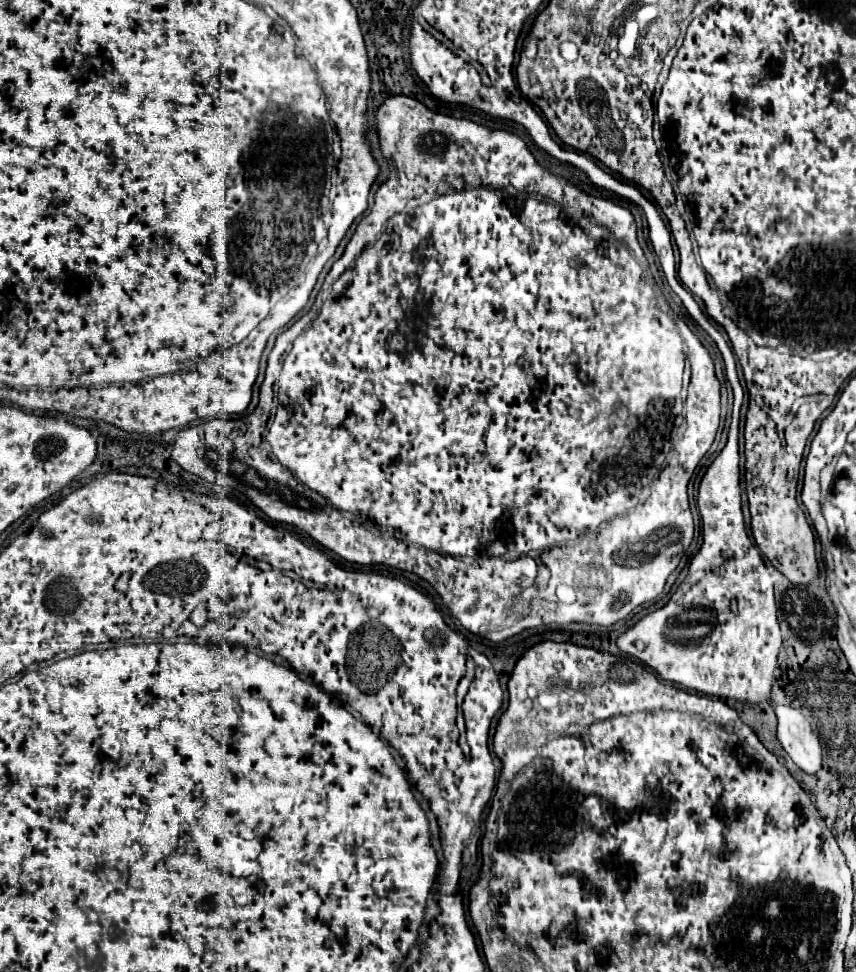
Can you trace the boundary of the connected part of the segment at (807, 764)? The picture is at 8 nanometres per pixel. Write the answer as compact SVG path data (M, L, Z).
M784 705L774 707L777 717L776 737L790 759L808 775L822 769L822 743L812 731L810 721L801 711Z

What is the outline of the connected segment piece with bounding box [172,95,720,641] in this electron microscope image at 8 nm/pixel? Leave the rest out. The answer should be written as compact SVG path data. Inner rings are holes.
M392 95L388 97L378 109L376 109L376 133L378 133L378 143L380 143L380 151L384 155L384 159L390 159L394 161L396 165L396 173L398 173L398 179L386 179L380 189L376 191L376 203L374 203L374 209L370 215L366 215L344 255L334 263L332 271L328 273L326 277L326 283L318 295L318 301L316 301L316 307L318 307L318 313L314 311L314 315L308 319L308 329L302 331L302 327L298 325L298 321L282 331L276 339L276 345L272 349L270 355L276 355L282 357L286 355L284 363L282 363L282 371L280 371L280 379L278 379L278 407L276 407L276 415L274 415L274 421L272 421L272 427L268 431L268 439L264 437L264 427L262 427L262 435L254 435L250 437L250 423L248 423L248 415L240 417L240 419L212 419L212 421L206 421L202 425L196 425L196 427L188 427L188 429L182 429L178 431L176 435L176 443L174 443L174 449L172 449L172 459L188 473L194 473L210 483L218 483L222 487L232 487L232 489L238 489L240 493L244 493L256 507L260 507L270 519L274 521L282 521L282 523L292 523L296 525L298 529L306 531L312 539L316 539L318 543L322 543L324 547L332 549L334 553L338 553L340 557L344 557L346 561L352 561L352 563L360 563L360 565L370 565L370 563L376 563L376 565L388 565L388 567L396 567L396 569L404 569L404 571L412 571L416 573L418 577L422 577L424 581L428 581L436 593L442 597L444 605L450 609L450 613L460 621L460 625L464 629L468 629L470 633L476 633L480 637L486 637L490 641L504 641L524 629L532 629L532 627L540 627L540 625L568 625L568 623L574 623L574 621L580 621L580 623L596 623L596 625L614 625L616 621L624 619L634 607L642 605L642 603L648 603L652 601L654 597L658 597L666 585L666 579L668 575L678 567L684 551L688 549L690 541L692 541L692 535L694 535L694 521L692 521L692 513L690 513L690 507L688 507L688 493L686 493L686 487L688 487L688 481L698 465L698 461L704 457L704 453L710 449L714 437L716 437L716 429L718 429L718 423L720 423L720 383L714 375L714 365L712 365L712 359L708 355L708 351L704 349L704 345L696 339L696 335L690 331L690 328L686 322L676 314L669 306L666 298L664 297L662 291L655 283L654 278L651 273L646 273L649 264L644 255L644 252L639 244L637 238L637 226L634 223L634 217L628 209L612 203L612 201L606 201L606 199L600 199L600 197L590 197L586 193L582 193L580 189L576 189L574 185L566 183L564 179L552 175L548 169L542 169L532 153L528 151L526 143L514 135L514 133L506 133L506 131L492 131L484 125L478 125L474 121L468 121L468 119L454 119L454 117L446 117L446 115L440 115L440 113L434 113L430 111L426 105L422 105L420 101L416 101L414 97L408 97L408 95ZM511 185L518 192L516 193L514 189L508 193L504 191L496 191L496 189L505 189ZM422 193L432 193L432 195L440 195L440 197L428 197L428 199L420 199L416 205L406 205L408 199L412 197L420 197ZM428 267L428 297L426 297L426 291L422 289L422 275ZM530 551L548 551L548 553L540 553L540 563L536 561L536 555L528 555ZM506 553L516 553L516 555L528 555L528 557L516 557L514 561L512 559L504 559L502 555ZM540 565L548 569L548 575L540 575Z

